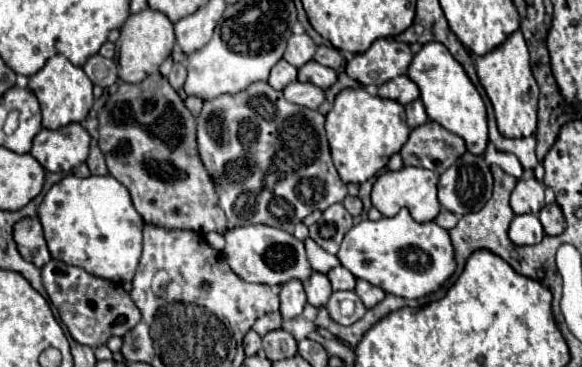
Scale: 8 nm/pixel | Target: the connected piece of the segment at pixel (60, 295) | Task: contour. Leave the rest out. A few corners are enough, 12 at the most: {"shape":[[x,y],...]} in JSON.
{"shape":[[57,259],[41,275],[71,337],[93,349],[141,319],[119,283]]}

